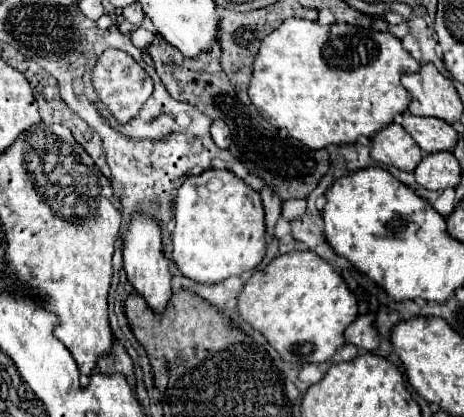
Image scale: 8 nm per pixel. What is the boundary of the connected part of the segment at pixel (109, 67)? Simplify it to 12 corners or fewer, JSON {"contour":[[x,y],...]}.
{"contour":[[125,51],[97,57],[91,81],[117,123],[139,115],[151,77]]}

